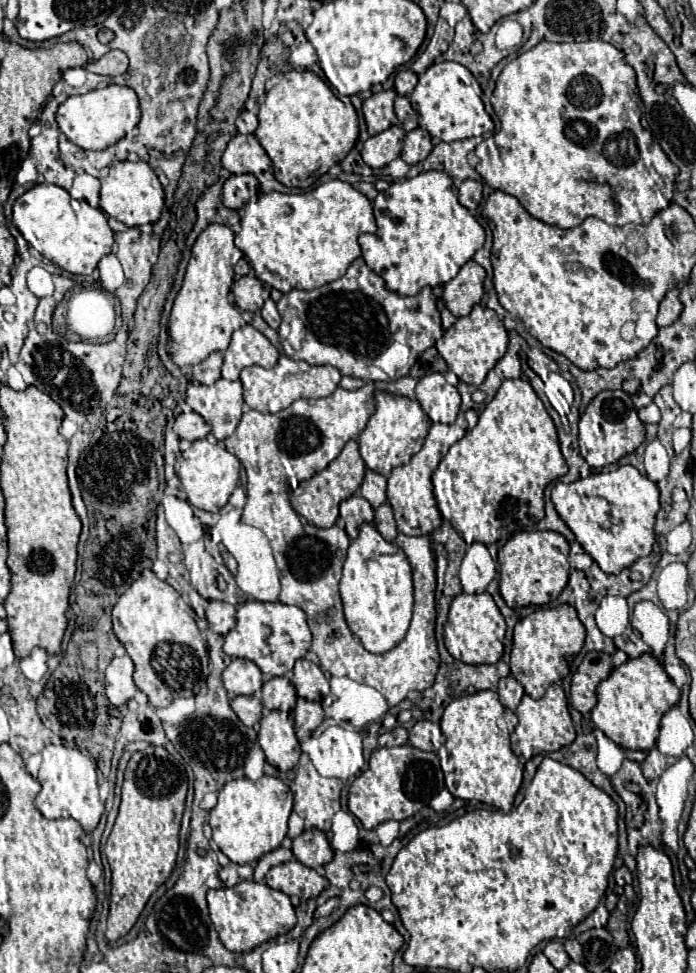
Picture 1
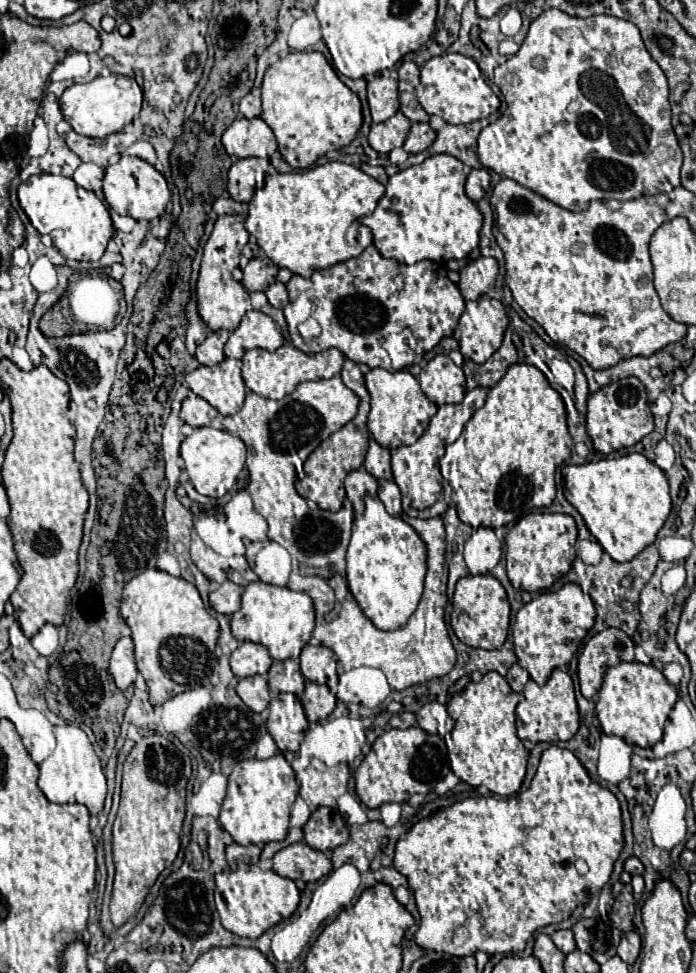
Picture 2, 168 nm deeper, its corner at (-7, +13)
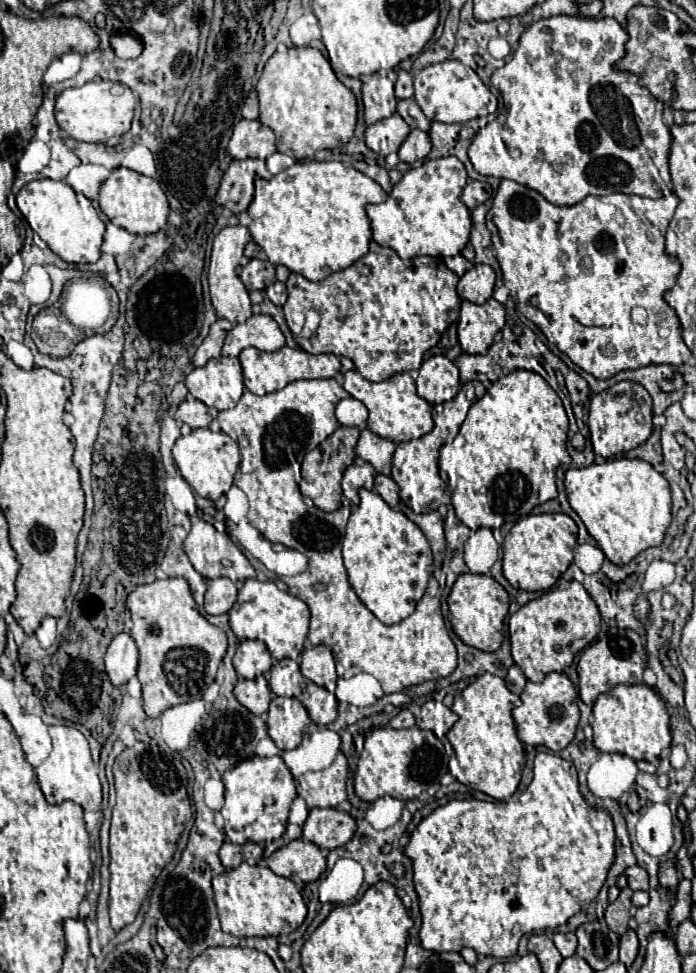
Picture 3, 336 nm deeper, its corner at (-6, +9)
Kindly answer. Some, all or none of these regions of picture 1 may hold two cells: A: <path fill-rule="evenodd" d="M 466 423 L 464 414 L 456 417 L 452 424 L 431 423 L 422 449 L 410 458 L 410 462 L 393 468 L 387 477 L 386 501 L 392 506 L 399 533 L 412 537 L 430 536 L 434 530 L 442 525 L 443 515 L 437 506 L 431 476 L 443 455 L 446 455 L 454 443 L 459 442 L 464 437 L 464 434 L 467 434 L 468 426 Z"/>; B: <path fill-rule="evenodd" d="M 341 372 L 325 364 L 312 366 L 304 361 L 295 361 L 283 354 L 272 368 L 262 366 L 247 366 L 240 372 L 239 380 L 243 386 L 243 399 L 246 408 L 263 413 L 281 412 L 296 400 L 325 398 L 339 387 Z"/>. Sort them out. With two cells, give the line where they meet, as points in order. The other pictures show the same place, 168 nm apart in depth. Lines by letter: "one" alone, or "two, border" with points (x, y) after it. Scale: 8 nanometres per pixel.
A: one
B: one

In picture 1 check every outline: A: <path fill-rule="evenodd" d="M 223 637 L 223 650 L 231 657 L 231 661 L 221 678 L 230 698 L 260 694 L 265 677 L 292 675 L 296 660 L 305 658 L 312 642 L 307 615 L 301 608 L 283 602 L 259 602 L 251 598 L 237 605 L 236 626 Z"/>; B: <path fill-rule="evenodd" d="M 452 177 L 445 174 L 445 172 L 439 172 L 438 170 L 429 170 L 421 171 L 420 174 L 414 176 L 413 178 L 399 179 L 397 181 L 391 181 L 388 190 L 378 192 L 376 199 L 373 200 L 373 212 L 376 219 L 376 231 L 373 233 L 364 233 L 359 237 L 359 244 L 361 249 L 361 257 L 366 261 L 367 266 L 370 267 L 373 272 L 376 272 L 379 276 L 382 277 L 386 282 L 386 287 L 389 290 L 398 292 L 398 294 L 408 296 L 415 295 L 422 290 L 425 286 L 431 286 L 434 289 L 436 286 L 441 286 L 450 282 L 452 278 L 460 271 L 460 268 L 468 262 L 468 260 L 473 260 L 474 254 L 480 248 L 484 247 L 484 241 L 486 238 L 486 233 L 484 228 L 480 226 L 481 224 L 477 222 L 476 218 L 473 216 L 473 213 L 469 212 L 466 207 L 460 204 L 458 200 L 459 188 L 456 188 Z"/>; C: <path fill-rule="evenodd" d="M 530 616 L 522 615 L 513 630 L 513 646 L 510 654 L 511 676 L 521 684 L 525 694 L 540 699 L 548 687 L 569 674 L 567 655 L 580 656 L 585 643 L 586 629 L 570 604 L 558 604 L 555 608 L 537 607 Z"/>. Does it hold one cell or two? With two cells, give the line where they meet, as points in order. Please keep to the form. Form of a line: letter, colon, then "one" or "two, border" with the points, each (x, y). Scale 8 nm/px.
A: two, border (231, 659), (233, 657), (243, 657), (250, 660), (265, 676)
B: one
C: one

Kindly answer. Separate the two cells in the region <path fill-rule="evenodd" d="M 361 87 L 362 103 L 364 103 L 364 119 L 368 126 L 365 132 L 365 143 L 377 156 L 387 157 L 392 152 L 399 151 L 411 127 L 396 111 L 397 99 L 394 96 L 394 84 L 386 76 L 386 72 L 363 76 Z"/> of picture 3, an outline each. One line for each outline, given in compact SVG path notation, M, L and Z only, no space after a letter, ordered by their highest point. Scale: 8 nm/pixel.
M386 72L363 76L362 80L361 98L364 103L364 119L367 126L397 113L394 84L388 79Z
M397 113L386 119L381 119L368 126L365 132L365 143L377 156L387 157L392 152L399 151L411 127Z

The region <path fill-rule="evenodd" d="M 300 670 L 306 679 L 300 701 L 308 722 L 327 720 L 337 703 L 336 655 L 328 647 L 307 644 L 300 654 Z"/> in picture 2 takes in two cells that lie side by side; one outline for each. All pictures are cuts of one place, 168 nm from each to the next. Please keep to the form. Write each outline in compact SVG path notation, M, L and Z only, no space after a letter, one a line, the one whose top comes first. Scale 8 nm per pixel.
M307 644L300 654L300 670L303 678L313 683L327 685L336 692L338 683L336 655L328 647Z
M306 680L300 701L308 722L316 723L316 721L327 720L335 709L337 698L327 685Z

